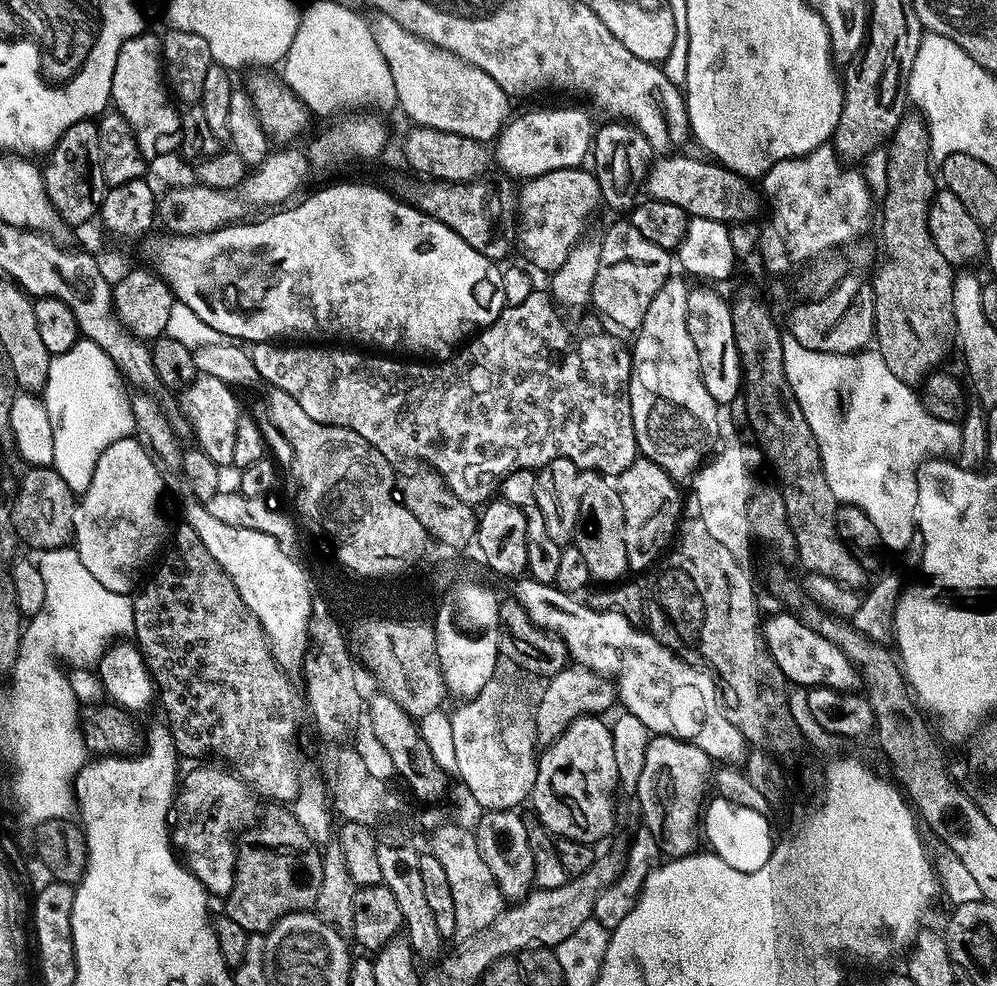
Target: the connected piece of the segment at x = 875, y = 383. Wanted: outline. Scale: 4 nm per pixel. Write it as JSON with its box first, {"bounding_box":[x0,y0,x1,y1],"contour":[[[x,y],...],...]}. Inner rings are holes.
{"bounding_box":[781,331,958,553],"contour":[[[781,331],[782,366],[786,374],[786,382],[790,382],[790,390],[798,402],[798,406],[807,409],[808,384],[840,384],[846,379],[852,383],[848,392],[848,409],[841,420],[836,420],[832,412],[807,413],[808,423],[820,447],[820,466],[826,474],[826,482],[830,482],[830,490],[840,504],[858,506],[874,522],[880,535],[880,543],[886,549],[903,553],[913,543],[917,535],[916,527],[916,471],[929,458],[939,457],[947,448],[955,449],[958,444],[958,428],[955,423],[939,420],[937,416],[924,409],[924,401],[913,385],[902,382],[902,378],[894,378],[890,366],[882,358],[879,350],[864,350],[859,355],[845,357],[829,352],[810,350],[802,346],[792,337],[791,332]]]}

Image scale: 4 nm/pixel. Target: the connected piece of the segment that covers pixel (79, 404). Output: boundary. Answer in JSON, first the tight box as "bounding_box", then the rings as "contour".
{"bounding_box":[42,338,136,474],"contour":[[[81,338],[70,350],[51,357],[49,377],[42,391],[53,431],[51,467],[64,464],[68,472],[84,472],[88,468],[94,474],[96,460],[102,452],[111,443],[133,435],[136,419],[132,413],[132,396],[127,390],[122,373],[94,342]]]}

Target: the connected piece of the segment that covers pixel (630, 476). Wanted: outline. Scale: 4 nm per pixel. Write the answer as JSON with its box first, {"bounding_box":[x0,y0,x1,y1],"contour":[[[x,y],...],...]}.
{"bounding_box":[615,458,682,570],"contour":[[[637,458],[634,462],[630,462],[630,466],[626,466],[626,470],[618,474],[615,486],[622,502],[628,567],[632,570],[648,567],[651,569],[661,559],[665,549],[673,543],[682,519],[680,492],[676,489],[679,488],[677,481],[654,462]]]}

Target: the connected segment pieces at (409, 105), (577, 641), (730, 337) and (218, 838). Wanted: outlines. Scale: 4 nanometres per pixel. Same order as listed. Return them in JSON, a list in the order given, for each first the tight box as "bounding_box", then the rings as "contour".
[{"bounding_box":[371,15,510,142],"contour":[[[377,15],[371,21],[371,28],[386,62],[389,64],[390,72],[394,78],[394,89],[397,90],[397,105],[399,111],[404,111],[412,119],[411,123],[423,128],[434,128],[436,130],[446,130],[454,134],[462,134],[466,138],[477,142],[495,141],[500,135],[500,129],[504,127],[509,119],[508,104],[510,97],[478,66],[450,54],[444,48],[434,46],[430,41],[423,40],[420,36],[414,35],[410,30],[398,26],[394,18],[386,18]]]},{"bounding_box":[511,578,750,766],"contour":[[[520,578],[517,579],[513,584],[516,585],[513,586],[511,595],[518,601],[521,607],[524,608],[529,618],[533,620],[533,622],[537,624],[539,628],[547,628],[555,632],[556,635],[564,641],[565,647],[568,648],[569,657],[571,657],[571,659],[575,661],[579,667],[594,670],[600,676],[611,677],[611,679],[614,681],[615,695],[618,697],[619,703],[620,700],[622,703],[624,703],[624,706],[622,706],[623,711],[637,717],[639,721],[643,722],[648,728],[649,733],[655,734],[657,736],[672,736],[678,742],[698,746],[698,750],[700,752],[707,754],[709,761],[719,762],[724,766],[740,766],[745,763],[750,753],[750,745],[748,741],[745,740],[744,735],[742,735],[742,733],[738,730],[738,726],[734,726],[734,722],[730,722],[730,718],[726,718],[726,714],[724,713],[724,705],[722,703],[721,697],[718,695],[716,682],[712,679],[711,676],[708,675],[707,671],[697,668],[695,664],[689,662],[687,659],[681,658],[677,656],[676,653],[671,652],[671,650],[668,649],[667,643],[665,643],[663,639],[661,641],[655,640],[655,638],[652,637],[650,633],[640,632],[644,630],[641,630],[639,627],[637,627],[637,625],[630,623],[630,621],[628,621],[620,612],[615,610],[603,610],[604,612],[595,612],[595,610],[592,609],[590,605],[583,604],[583,602],[580,601],[580,598],[577,598],[575,595],[573,595],[573,593],[558,590],[555,583],[543,584],[542,582],[538,582],[537,580],[531,578]]]},{"bounding_box":[686,287,742,406],"contour":[[[693,287],[686,298],[686,326],[690,326],[690,338],[694,338],[694,347],[698,350],[698,362],[702,370],[702,382],[706,386],[706,390],[710,390],[710,398],[714,398],[717,405],[720,406],[730,403],[735,396],[737,399],[742,392],[742,373],[738,346],[734,342],[732,304],[724,301],[712,288]]]},{"bounding_box":[170,768,250,898],"contour":[[[192,768],[185,776],[183,773],[174,797],[174,819],[170,824],[173,849],[179,853],[188,871],[194,874],[194,878],[198,878],[198,882],[202,882],[212,898],[226,898],[234,886],[238,844],[235,839],[232,841],[232,827],[243,818],[244,811],[248,808],[248,796],[250,797],[248,785],[235,772],[220,768]]]}]

